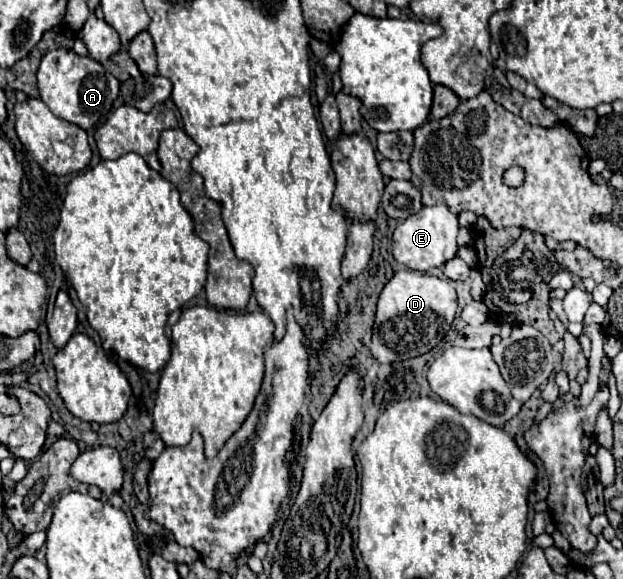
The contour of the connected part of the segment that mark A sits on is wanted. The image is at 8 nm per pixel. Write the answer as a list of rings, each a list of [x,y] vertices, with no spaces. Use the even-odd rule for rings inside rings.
[[[71,49],[49,51],[39,65],[37,85],[41,101],[51,109],[53,115],[79,125],[81,129],[91,129],[101,119],[105,119],[119,95],[119,81],[95,59],[81,57]]]

